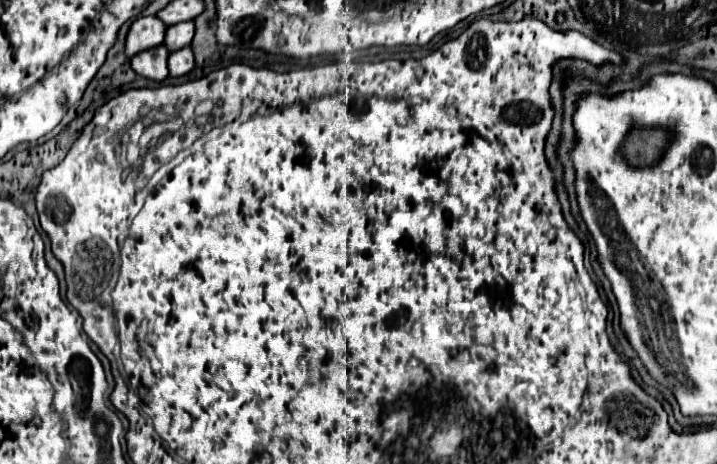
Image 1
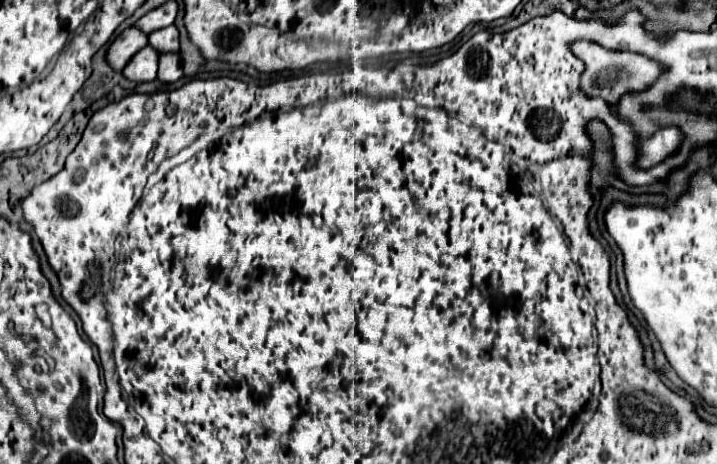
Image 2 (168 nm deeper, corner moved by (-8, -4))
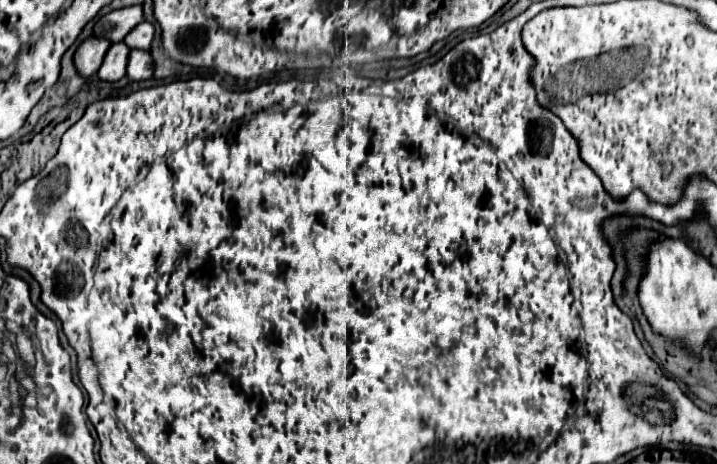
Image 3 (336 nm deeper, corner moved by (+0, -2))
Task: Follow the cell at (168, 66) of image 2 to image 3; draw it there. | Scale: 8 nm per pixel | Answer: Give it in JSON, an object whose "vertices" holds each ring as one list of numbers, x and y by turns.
{"vertices":[[132,49,128,55,128,69,126,75,134,81,142,81,142,79,150,79,152,77,152,57,148,51,138,51]]}

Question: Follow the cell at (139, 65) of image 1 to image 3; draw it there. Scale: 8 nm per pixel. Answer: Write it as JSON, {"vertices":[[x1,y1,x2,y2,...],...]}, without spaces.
{"vertices":[[114,43,108,49,108,55,104,57,104,63,98,69,98,77,102,81,118,81,126,75,126,63,128,63,128,47,124,43]]}

